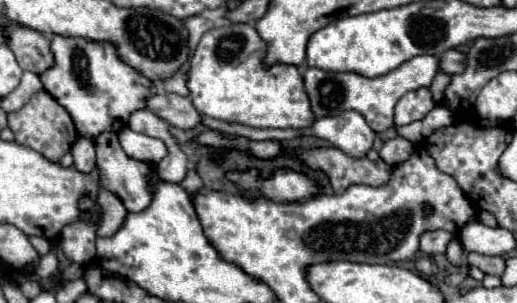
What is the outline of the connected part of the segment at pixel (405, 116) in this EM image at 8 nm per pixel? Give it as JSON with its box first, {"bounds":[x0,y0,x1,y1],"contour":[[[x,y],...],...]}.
{"bounds":[394,88,436,126],"contour":[[[428,88],[412,90],[398,100],[396,112],[394,112],[394,122],[396,122],[396,126],[410,124],[414,120],[424,118],[434,106],[436,106],[436,102],[432,100],[432,92]]]}

